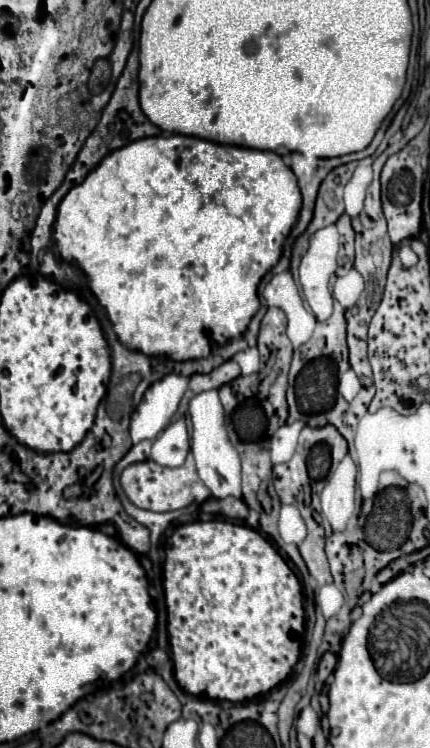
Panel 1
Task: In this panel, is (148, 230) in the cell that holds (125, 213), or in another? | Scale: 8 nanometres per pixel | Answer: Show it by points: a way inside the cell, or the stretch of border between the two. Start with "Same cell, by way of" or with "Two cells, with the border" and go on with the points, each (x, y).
Same cell, by way of (137, 223)

